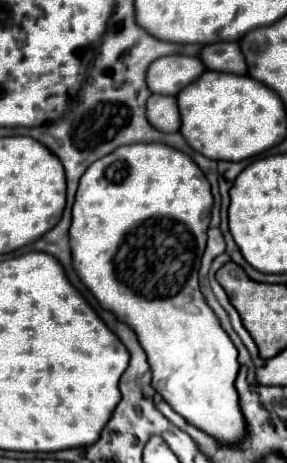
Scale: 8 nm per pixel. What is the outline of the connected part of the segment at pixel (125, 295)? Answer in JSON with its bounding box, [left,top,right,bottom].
[69,142,247,444]

